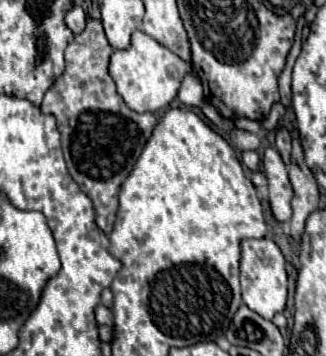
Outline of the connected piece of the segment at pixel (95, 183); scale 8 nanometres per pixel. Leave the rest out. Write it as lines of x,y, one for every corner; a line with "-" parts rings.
88,20
86,30
76,34
74,42
66,48
66,72
46,92
40,104
42,112
56,116
68,172
80,190
94,202
96,224
104,234
110,234
114,228
120,186
134,170
146,140
150,140
154,124
158,124
154,114
138,114
118,96
116,84
108,72
112,52
102,22

